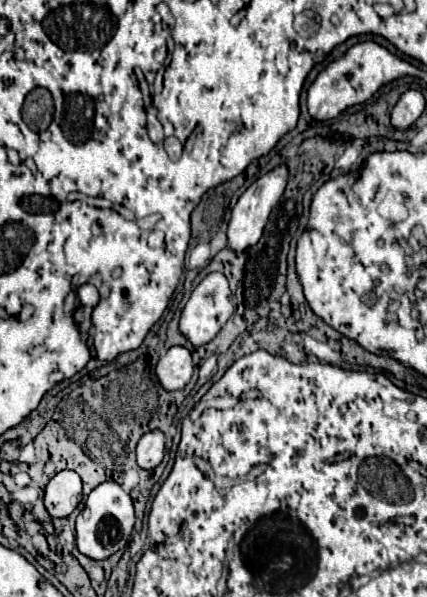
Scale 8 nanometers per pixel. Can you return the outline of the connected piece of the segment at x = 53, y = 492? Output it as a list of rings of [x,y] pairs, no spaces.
[[[58,471],[46,485],[46,509],[52,517],[68,517],[82,499],[82,479],[76,471]]]

